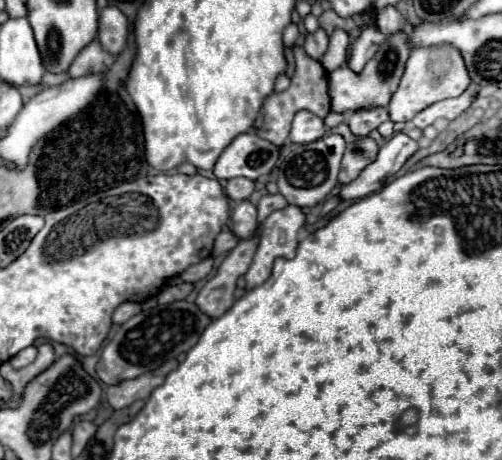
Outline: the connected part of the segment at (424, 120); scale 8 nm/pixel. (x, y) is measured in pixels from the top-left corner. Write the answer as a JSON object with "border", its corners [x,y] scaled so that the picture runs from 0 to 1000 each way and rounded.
{"border":[[[938,180],[922,207],[902,211],[902,215],[882,215],[882,220],[875,220],[875,224],[855,228],[851,237],[843,237],[839,246],[831,246],[831,250],[819,259],[823,272],[835,276],[835,280],[847,280],[851,272],[867,267],[871,259],[890,259],[890,263],[898,263],[898,259],[914,254],[914,250],[918,250],[926,237],[934,237],[934,228],[950,215],[950,198],[954,198],[954,193],[958,193],[958,189],[954,189],[950,180]]]}

